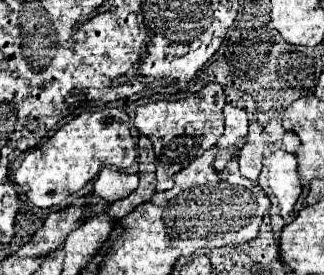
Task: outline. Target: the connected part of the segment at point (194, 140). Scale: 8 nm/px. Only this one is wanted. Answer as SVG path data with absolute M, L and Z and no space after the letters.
M209 83L201 93L181 101L155 101L139 105L135 113L135 127L139 133L153 141L157 155L157 191L173 187L173 175L187 167L195 157L203 155L205 149L215 145L223 135L223 105L225 93L219 83Z

